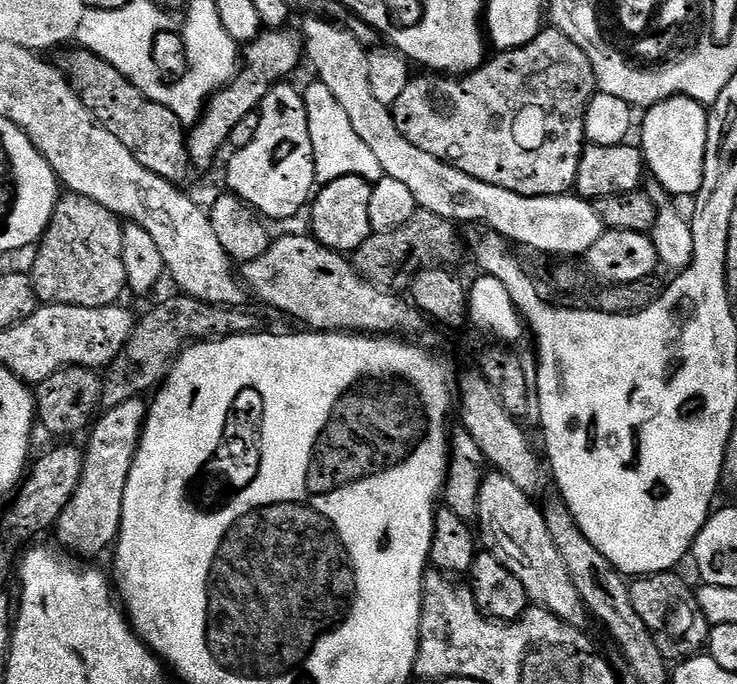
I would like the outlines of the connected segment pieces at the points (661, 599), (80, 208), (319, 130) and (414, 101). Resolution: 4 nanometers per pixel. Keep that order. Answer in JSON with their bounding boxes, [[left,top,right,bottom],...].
[[630,571,710,662],[30,194,128,306],[302,82,385,186],[390,26,598,196]]

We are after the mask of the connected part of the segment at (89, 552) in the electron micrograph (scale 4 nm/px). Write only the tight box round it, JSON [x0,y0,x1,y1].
[54,398,148,558]

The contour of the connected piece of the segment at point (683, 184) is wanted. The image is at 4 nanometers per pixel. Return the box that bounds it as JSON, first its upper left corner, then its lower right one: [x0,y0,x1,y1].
[639,95,708,197]

